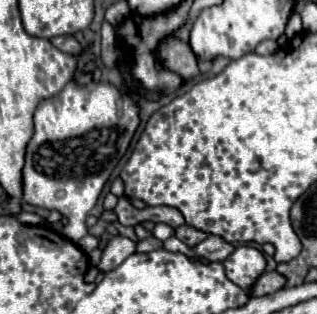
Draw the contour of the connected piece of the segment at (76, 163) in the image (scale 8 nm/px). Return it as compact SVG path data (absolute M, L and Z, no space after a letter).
M69 82L57 96L47 98L37 106L33 120L35 132L27 144L23 166L23 200L33 206L61 212L67 218L63 236L77 244L87 234L85 218L89 210L97 204L109 174L129 148L129 142L139 126L139 108L129 96L121 96L113 84L91 82L87 86L77 86L75 82Z

